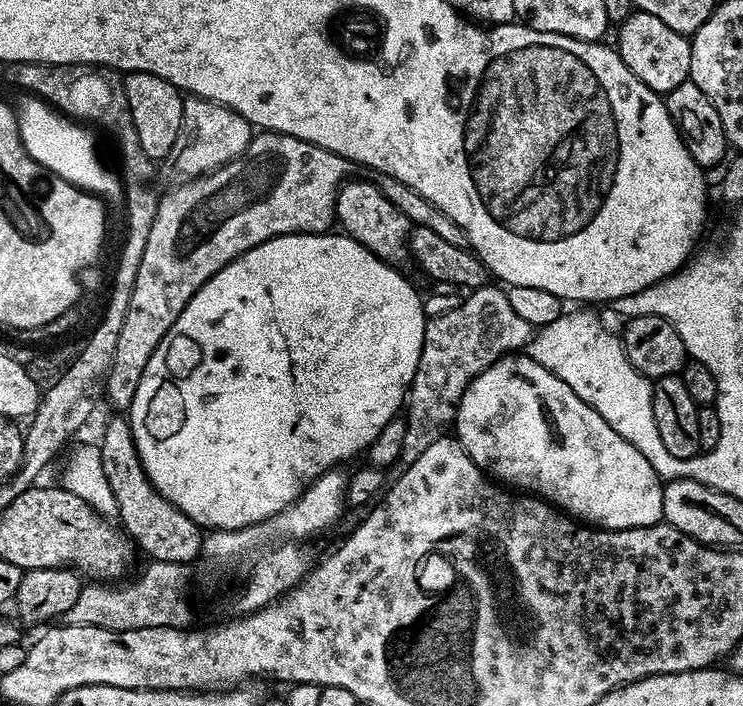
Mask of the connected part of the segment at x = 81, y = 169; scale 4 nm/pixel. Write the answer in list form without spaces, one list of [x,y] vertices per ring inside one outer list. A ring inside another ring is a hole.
[[[31,94],[23,95],[22,99],[16,102],[16,108],[20,137],[30,156],[56,176],[70,181],[77,188],[99,196],[103,200],[107,213],[111,217],[112,215],[119,217],[125,206],[123,181],[98,161],[94,144],[83,129],[85,127]]]

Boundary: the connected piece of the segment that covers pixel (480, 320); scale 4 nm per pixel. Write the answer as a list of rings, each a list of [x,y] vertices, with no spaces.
[[[492,287],[471,289],[457,308],[451,308],[425,323],[418,370],[406,397],[406,415],[403,417],[406,422],[406,438],[402,454],[388,470],[391,481],[401,477],[433,442],[449,435],[456,422],[456,411],[462,394],[475,376],[482,374],[482,370],[504,356],[527,349],[532,341],[532,324],[525,322],[511,308],[510,298],[503,287]]]

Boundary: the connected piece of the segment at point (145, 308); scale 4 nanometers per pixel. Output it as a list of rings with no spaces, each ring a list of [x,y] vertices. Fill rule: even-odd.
[[[260,130],[253,135],[252,141],[238,158],[207,176],[177,183],[177,188],[170,189],[165,196],[163,193],[146,238],[146,250],[142,254],[138,278],[130,294],[126,322],[122,322],[122,334],[118,334],[118,350],[108,372],[106,400],[116,410],[131,408],[138,382],[142,382],[142,370],[146,370],[146,362],[150,362],[150,354],[154,354],[158,342],[162,342],[170,326],[174,326],[178,314],[186,310],[190,298],[194,298],[194,294],[198,294],[201,286],[218,274],[218,270],[275,236],[285,236],[291,232],[329,231],[336,220],[336,195],[340,185],[350,176],[348,168],[349,161],[322,146],[281,132]]]

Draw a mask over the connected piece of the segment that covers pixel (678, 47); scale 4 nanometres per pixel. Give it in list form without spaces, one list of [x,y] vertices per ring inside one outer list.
[[[633,10],[618,26],[620,32],[614,41],[614,47],[620,53],[622,62],[650,90],[661,94],[667,94],[674,90],[674,86],[682,86],[690,78],[690,54],[692,53],[691,39],[678,30],[670,30],[666,22],[661,22],[659,18],[654,18],[654,14],[646,14]]]

